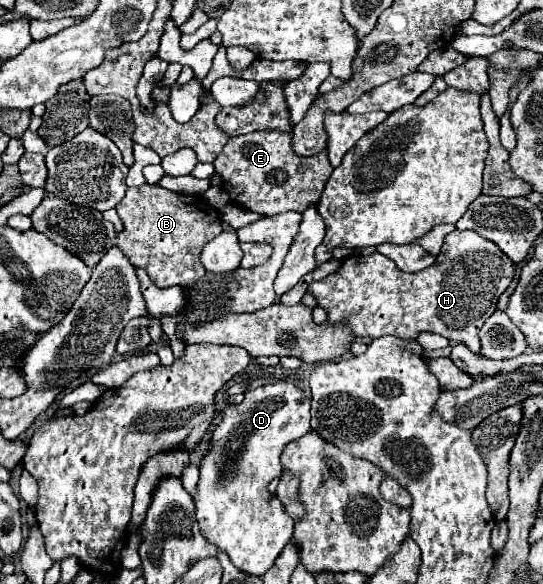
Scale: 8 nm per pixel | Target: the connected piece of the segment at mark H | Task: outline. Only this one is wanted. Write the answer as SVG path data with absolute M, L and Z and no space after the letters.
M452 231L450 235L446 235L436 263L424 271L404 273L394 265L394 261L378 251L372 255L350 255L332 275L310 283L308 293L314 295L318 307L328 313L328 325L346 325L350 327L354 337L376 339L382 335L396 335L402 339L416 339L416 333L432 331L448 337L450 341L456 339L464 343L472 353L480 353L478 332L490 311L496 309L496 301L510 285L512 277L514 263L492 241L480 237L474 231Z

